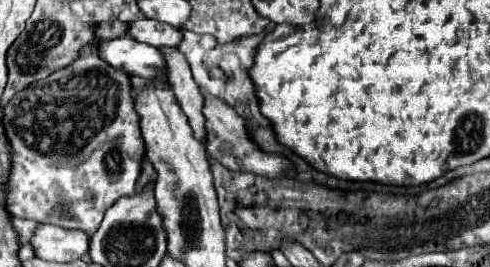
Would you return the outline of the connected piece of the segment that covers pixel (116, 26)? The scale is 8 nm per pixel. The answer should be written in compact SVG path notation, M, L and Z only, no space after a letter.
M104 21L96 27L94 39L116 39L118 35L128 35L128 23L122 21Z

